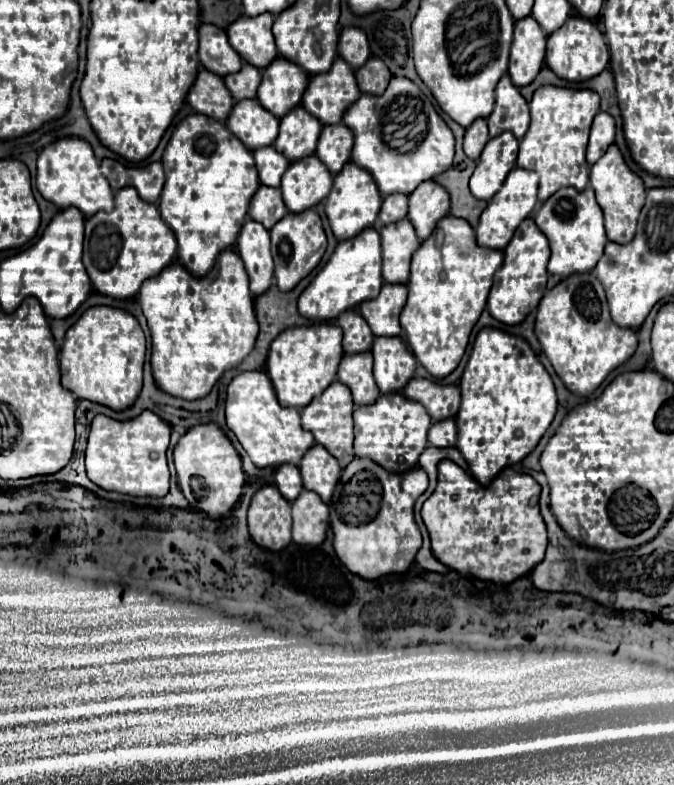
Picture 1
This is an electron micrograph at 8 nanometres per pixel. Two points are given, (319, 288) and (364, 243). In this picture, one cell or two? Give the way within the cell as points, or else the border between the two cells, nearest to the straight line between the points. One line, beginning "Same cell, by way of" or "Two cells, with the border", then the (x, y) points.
Same cell, by way of (343, 267)

